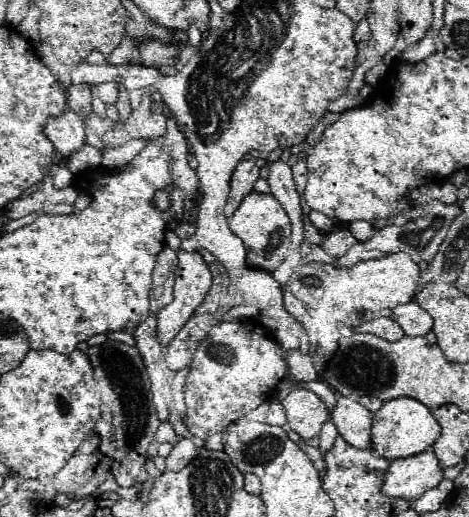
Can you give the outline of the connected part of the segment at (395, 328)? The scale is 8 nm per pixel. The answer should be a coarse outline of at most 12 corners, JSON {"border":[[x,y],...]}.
{"border":[[377,317],[357,327],[359,333],[397,341],[403,329],[389,317]]}

